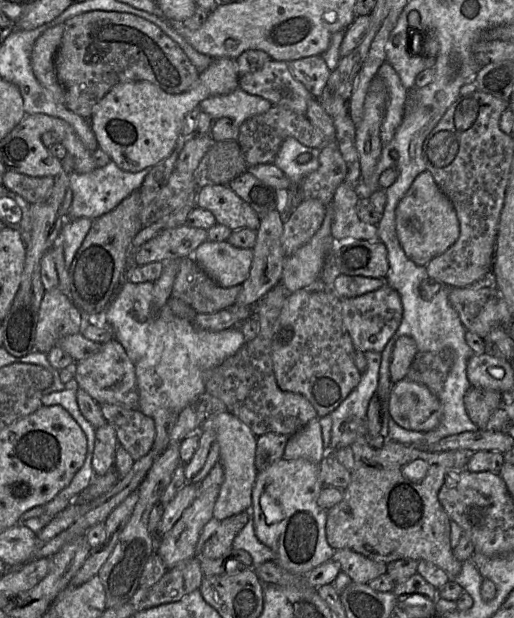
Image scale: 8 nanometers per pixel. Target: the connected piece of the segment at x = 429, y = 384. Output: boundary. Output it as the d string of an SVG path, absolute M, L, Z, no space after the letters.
M443 348L438 352L417 352L406 378L426 386L436 396L440 396L444 383L454 363L454 351Z

